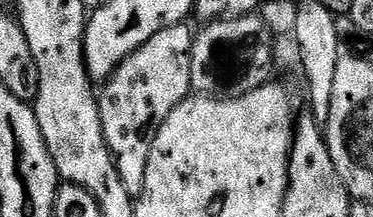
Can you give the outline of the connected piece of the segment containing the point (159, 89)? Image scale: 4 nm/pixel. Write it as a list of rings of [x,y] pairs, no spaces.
[[[185,23],[161,29],[135,53],[128,55],[117,70],[104,80],[99,91],[101,120],[123,183],[135,197],[143,189],[143,177],[147,177],[147,157],[151,157],[151,145],[167,117],[183,100],[190,98],[191,57],[193,56],[194,28]]]

